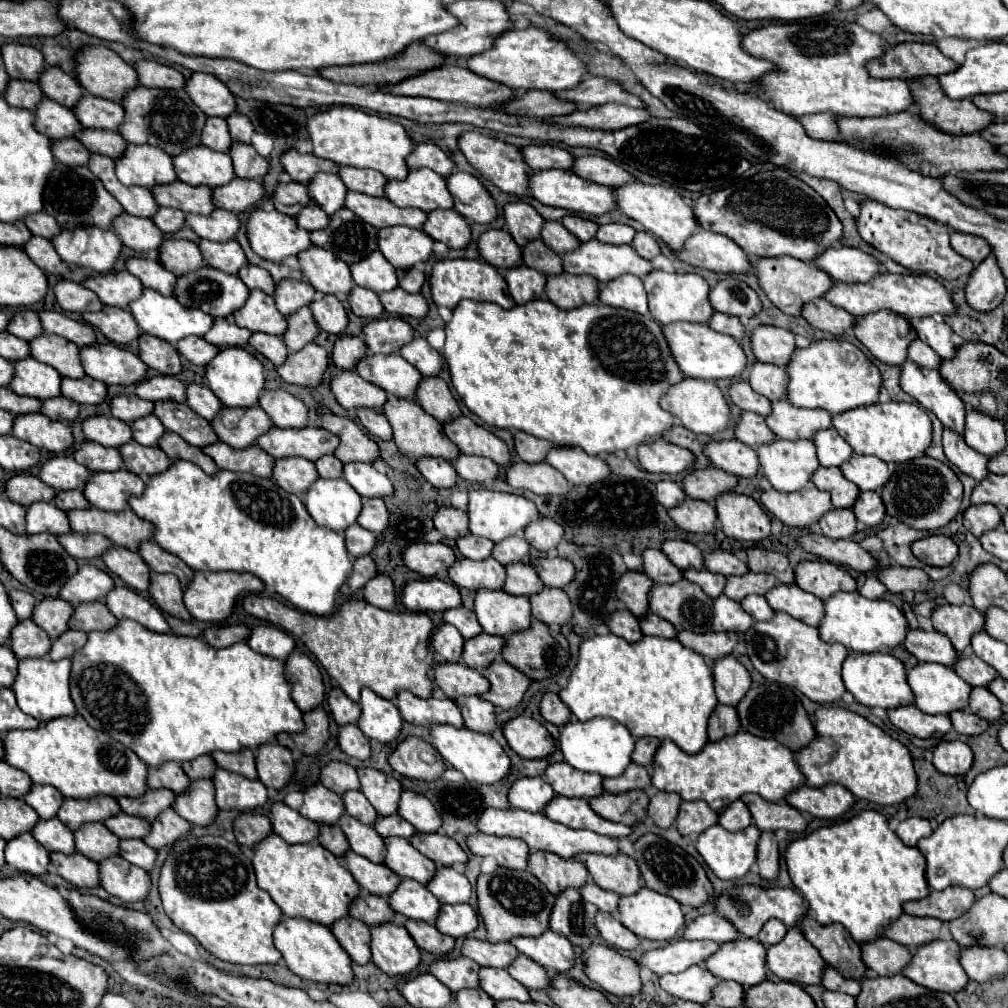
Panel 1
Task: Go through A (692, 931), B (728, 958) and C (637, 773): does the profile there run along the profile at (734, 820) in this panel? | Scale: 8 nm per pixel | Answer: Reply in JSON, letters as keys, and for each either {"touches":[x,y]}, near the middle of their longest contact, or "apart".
{"A":"apart","B":"apart","C":"apart"}

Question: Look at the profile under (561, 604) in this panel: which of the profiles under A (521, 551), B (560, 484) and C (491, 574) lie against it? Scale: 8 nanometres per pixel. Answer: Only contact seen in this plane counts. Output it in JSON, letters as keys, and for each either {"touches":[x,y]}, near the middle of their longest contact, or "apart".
{"A":"apart","B":"apart","C":"apart"}

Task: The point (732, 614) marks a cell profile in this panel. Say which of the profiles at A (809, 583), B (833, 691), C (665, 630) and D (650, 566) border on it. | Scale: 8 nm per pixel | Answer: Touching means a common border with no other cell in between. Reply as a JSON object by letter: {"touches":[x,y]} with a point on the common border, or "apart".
{"A":"apart","B":{"touches":[748,627]},"C":"apart","D":"apart"}

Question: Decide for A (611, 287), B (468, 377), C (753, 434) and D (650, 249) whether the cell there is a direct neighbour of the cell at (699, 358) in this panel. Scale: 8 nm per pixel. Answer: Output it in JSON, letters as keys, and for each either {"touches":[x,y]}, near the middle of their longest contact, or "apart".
{"A":"apart","B":{"touches":[671,352]},"C":"apart","D":"apart"}

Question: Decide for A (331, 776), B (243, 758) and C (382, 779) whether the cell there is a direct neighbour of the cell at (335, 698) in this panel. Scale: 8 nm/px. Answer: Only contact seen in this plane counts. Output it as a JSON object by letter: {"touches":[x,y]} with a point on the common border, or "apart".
{"A":"apart","B":"apart","C":"apart"}

